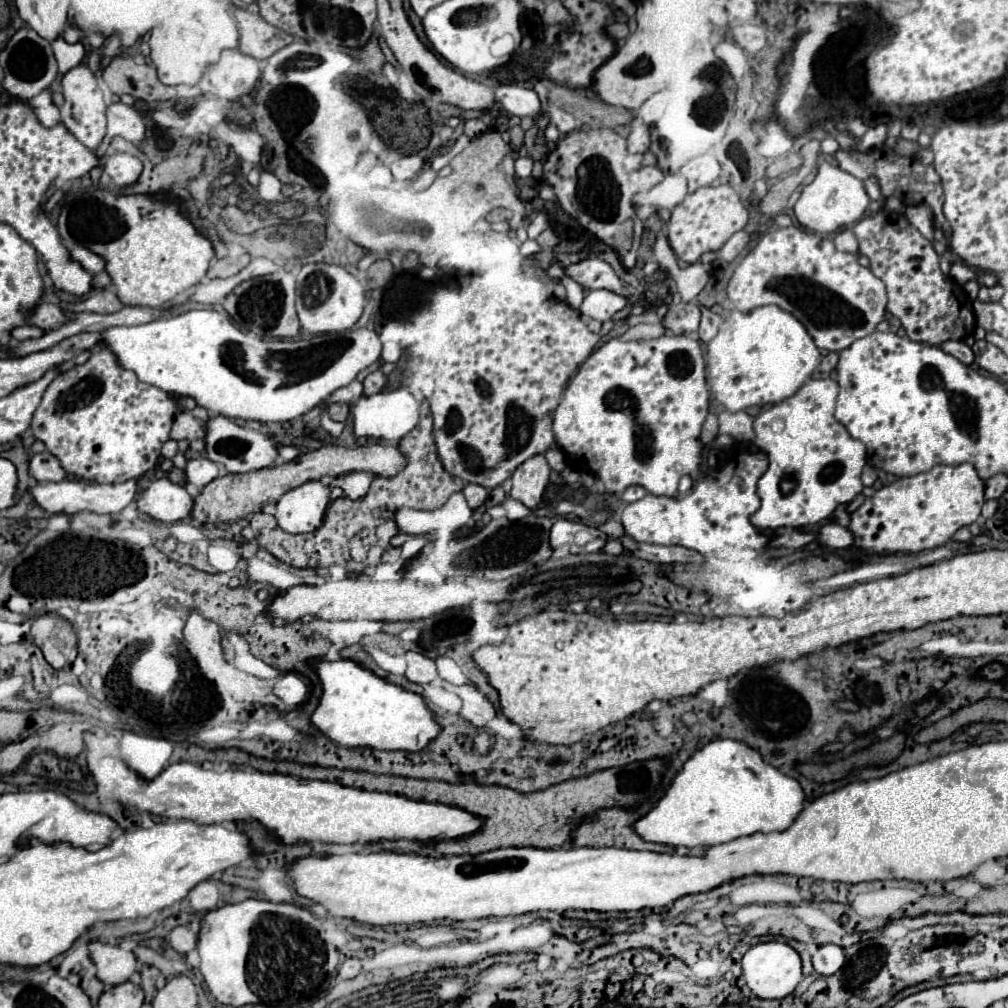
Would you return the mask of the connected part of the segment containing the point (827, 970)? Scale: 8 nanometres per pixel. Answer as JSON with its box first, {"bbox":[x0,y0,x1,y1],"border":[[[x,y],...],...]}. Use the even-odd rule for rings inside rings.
{"bbox":[812,945,844,975],"border":[[[822,945],[812,955],[812,965],[820,975],[834,975],[844,965],[844,951],[838,945]]]}

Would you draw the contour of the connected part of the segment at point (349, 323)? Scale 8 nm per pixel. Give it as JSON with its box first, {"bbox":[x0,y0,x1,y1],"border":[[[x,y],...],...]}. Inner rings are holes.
{"bbox":[296,263,366,333],"border":[[[306,263],[296,277],[296,311],[302,329],[308,333],[340,333],[352,329],[364,313],[366,289],[342,265]]]}

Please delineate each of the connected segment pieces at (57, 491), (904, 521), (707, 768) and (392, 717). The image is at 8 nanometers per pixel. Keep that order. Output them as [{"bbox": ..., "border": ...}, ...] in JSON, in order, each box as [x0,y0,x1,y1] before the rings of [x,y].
[{"bbox":[30,479,140,513],"border":[[[64,479],[58,483],[38,483],[34,489],[30,489],[36,503],[48,511],[48,513],[78,513],[78,511],[94,511],[94,513],[120,513],[126,505],[134,503],[140,489],[138,479],[130,479],[124,483],[112,483],[112,485],[98,485],[98,483],[84,483],[78,479]]]},{"bbox":[850,463,986,553],"border":[[[970,463],[958,467],[934,465],[926,473],[902,477],[876,491],[852,513],[850,529],[856,535],[854,545],[868,553],[918,553],[944,545],[960,527],[980,519],[984,491],[986,481],[978,477]]]},{"bbox":[634,739,804,847],"border":[[[714,739],[682,765],[664,795],[634,823],[634,833],[642,841],[670,847],[712,847],[758,831],[786,831],[802,809],[804,791],[796,779],[768,765],[742,741]]]},{"bbox":[312,659,440,751],"border":[[[322,659],[314,663],[314,669],[320,675],[324,693],[312,723],[334,743],[342,747],[420,751],[438,735],[440,727],[420,695],[404,691],[346,659]]]}]

